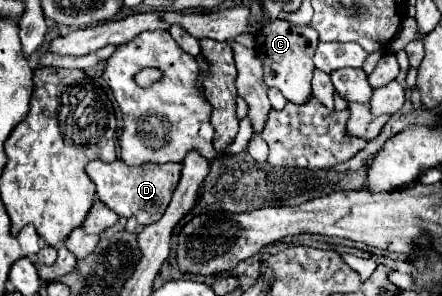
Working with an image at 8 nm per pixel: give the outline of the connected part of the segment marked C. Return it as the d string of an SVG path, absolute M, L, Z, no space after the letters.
M284 20L268 22L256 34L256 54L264 66L264 82L268 88L278 88L288 102L304 104L312 96L312 56L318 46L318 32L312 26L292 26Z

